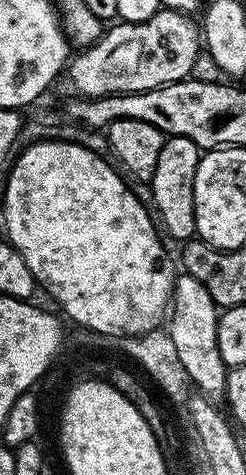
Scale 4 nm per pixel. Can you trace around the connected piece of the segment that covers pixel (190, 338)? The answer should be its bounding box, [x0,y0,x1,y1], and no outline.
[169,272,229,404]

